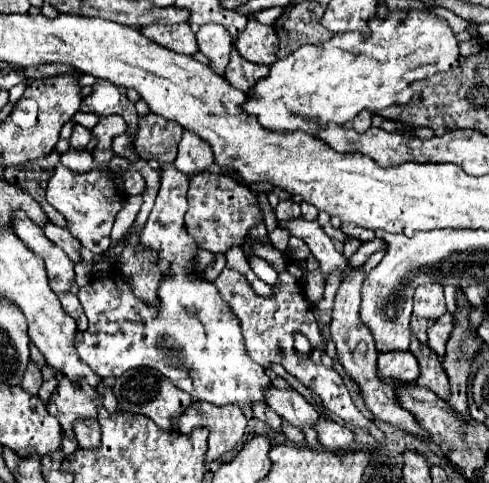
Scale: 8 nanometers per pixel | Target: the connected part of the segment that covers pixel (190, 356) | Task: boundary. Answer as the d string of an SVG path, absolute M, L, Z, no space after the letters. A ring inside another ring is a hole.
M173 164L161 166L161 188L139 236L139 250L157 252L157 268L163 274L157 304L139 300L117 268L89 278L77 294L89 326L85 332L77 330L75 350L101 378L117 378L131 368L147 366L159 370L195 400L217 406L263 402L263 390L271 386L269 376L245 352L239 320L235 320L231 306L219 296L215 284L205 280L195 268L199 246L183 222L187 212L187 184L189 178Z

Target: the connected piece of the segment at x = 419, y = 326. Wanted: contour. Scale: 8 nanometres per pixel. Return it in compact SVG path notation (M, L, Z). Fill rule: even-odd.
M413 316L411 318L411 332L419 338L421 344L427 342L427 328L433 324L435 320L427 320L427 318L419 318L419 316Z

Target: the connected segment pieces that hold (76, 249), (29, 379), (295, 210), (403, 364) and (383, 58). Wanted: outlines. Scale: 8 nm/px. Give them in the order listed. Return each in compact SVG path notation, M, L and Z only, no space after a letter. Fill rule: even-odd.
M47 224L47 226L43 226L43 232L49 236L49 240L51 242L55 242L73 262L81 262L81 256L79 256L79 252L81 252L81 244L65 230L65 228L59 228L59 226L55 226L55 224Z
M29 360L27 364L27 370L25 370L25 376L23 376L23 382L21 382L21 388L31 392L33 396L39 392L41 388L41 382L43 382L43 376L41 376L41 366L33 360Z
M285 198L285 200L279 200L279 206L275 208L275 214L277 214L277 220L291 220L291 218L301 216L301 208L291 198Z
M395 350L395 352L379 354L377 368L379 368L381 378L387 382L391 382L391 380L415 382L419 378L419 364L409 350L407 352Z
M393 10L385 18L376 14L369 20L368 26L371 30L369 34L335 34L323 44L301 46L287 58L277 60L269 68L269 76L255 84L255 96L249 98L243 108L249 114L255 114L261 126L269 130L303 130L307 134L315 134L317 128L325 126L327 122L345 124L353 120L361 110L375 112L393 104L407 104L413 96L413 82L437 72L447 72L459 64L459 40L455 38L447 20L437 14L429 14L429 10Z

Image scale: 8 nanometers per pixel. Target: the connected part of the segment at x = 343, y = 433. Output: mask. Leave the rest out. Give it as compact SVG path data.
M319 418L319 424L315 424L315 432L319 432L319 442L331 452L345 450L353 444L353 432L333 420Z

